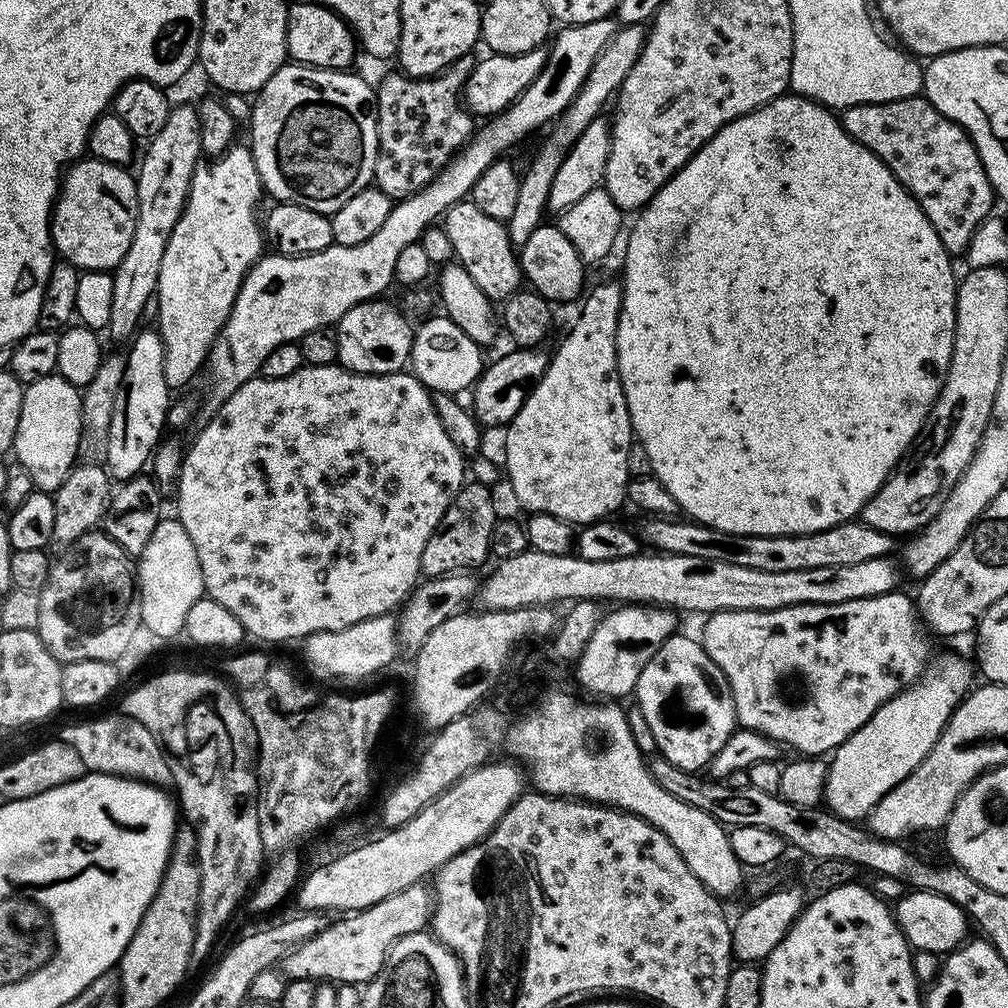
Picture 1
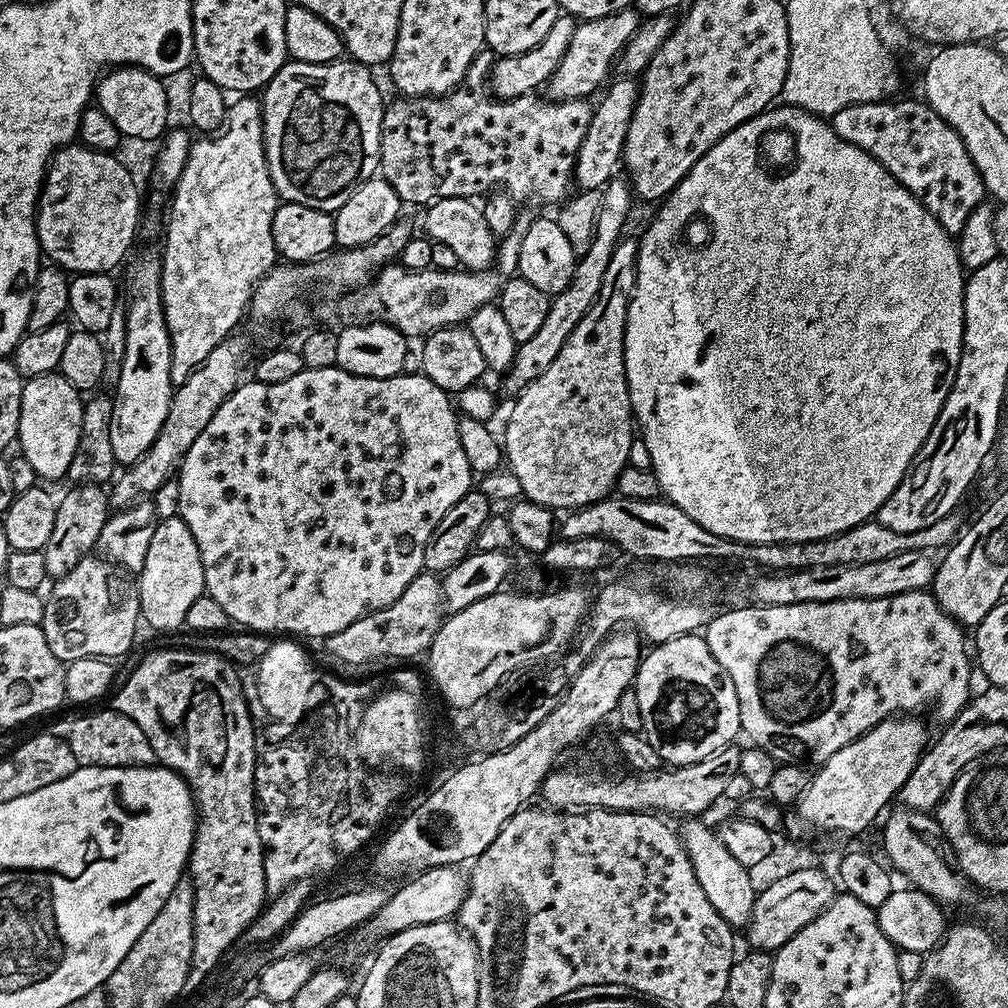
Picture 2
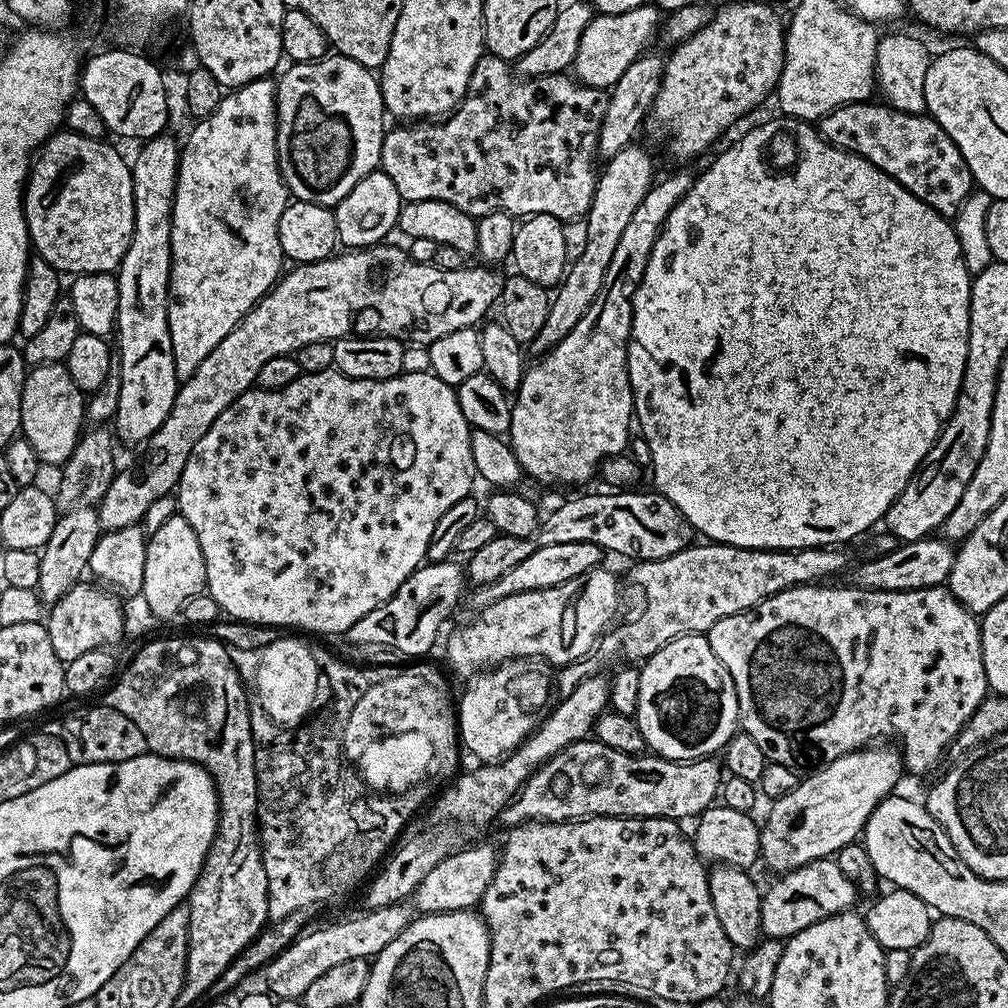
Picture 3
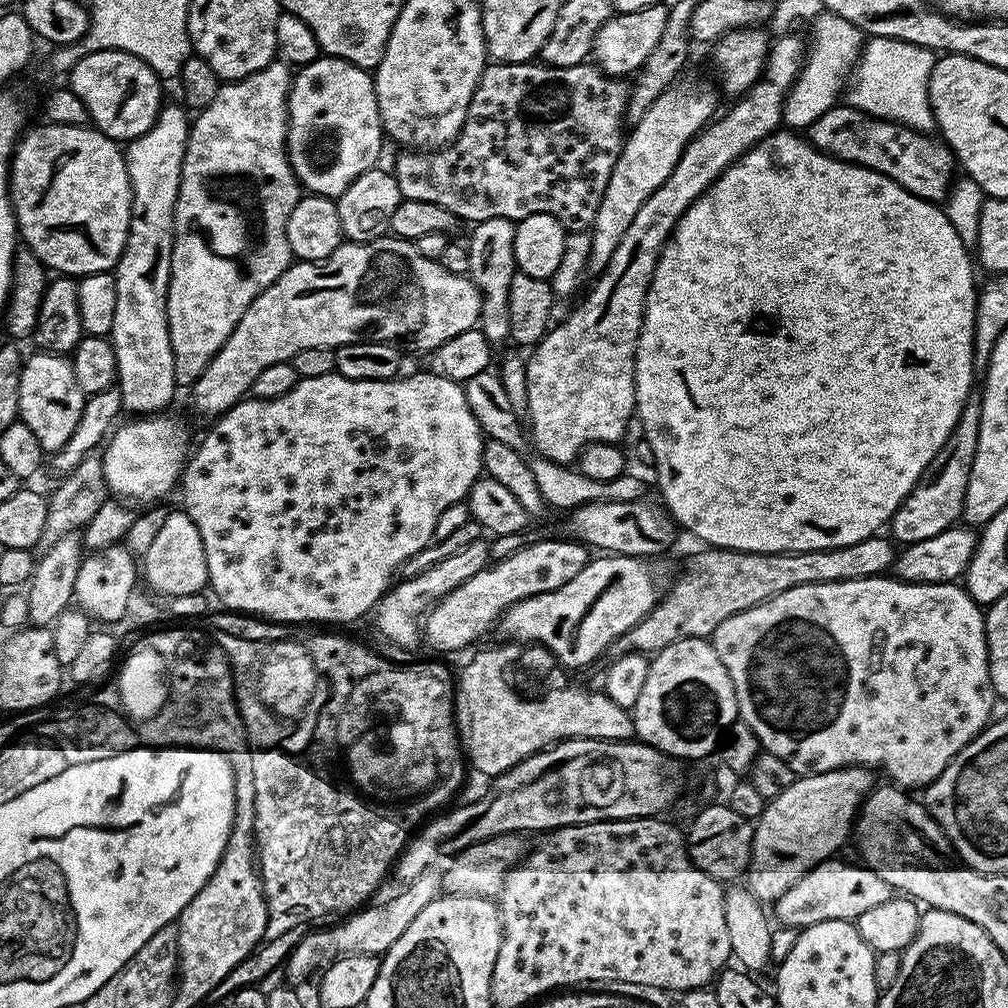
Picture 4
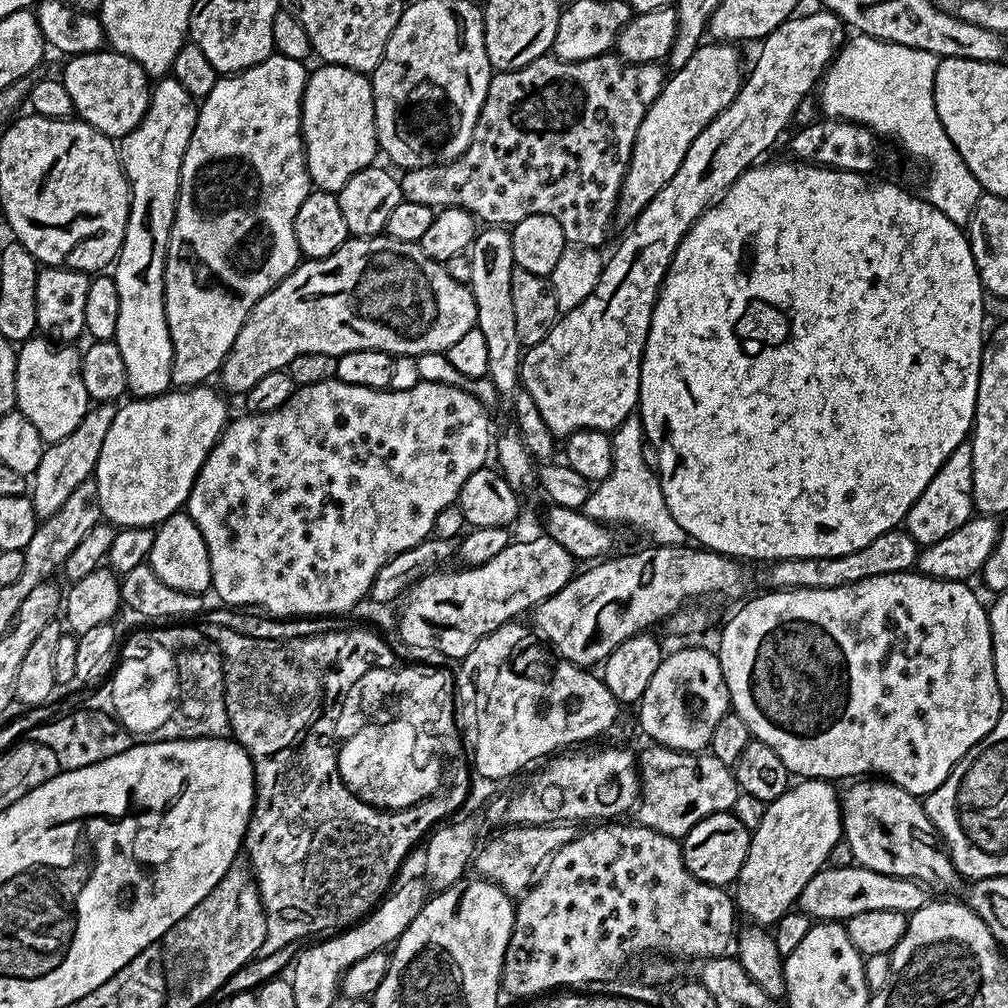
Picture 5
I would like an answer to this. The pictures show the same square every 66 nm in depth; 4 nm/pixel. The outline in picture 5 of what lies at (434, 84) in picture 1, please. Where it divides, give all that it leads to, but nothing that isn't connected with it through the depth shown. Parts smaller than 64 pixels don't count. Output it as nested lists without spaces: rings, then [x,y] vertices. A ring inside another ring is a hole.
[[[554,54],[534,58],[526,66],[513,72],[493,71],[492,81],[486,90],[486,102],[480,111],[472,141],[458,160],[449,164],[439,164],[429,168],[409,168],[399,177],[400,195],[410,202],[430,204],[437,209],[465,208],[471,212],[477,221],[488,226],[511,226],[527,216],[548,216],[554,218],[563,228],[564,239],[567,243],[579,247],[601,247],[615,217],[617,198],[620,194],[621,182],[624,181],[625,170],[628,168],[628,159],[634,146],[634,138],[638,134],[638,126],[642,118],[648,113],[648,108],[658,98],[660,89],[664,87],[666,72],[659,63],[630,64],[621,60],[619,55],[605,54],[595,56],[582,62],[566,62],[559,60]]]

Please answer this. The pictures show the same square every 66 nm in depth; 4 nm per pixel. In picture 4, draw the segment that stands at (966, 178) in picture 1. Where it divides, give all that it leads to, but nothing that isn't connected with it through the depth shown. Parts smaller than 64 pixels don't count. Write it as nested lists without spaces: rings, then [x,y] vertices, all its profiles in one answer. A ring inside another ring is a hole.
[[[837,102],[806,129],[806,136],[827,156],[886,174],[886,178],[898,182],[898,186],[931,204],[943,205],[952,192],[955,172],[958,172],[955,154],[943,139],[920,132],[917,128],[884,120],[881,116],[871,116],[869,112]]]

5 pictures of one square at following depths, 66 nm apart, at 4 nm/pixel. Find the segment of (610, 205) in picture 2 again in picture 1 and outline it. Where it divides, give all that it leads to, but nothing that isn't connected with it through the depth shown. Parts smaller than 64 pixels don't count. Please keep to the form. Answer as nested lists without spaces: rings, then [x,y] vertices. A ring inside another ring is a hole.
[[[516,348],[511,351],[505,356],[498,357],[493,364],[491,361],[471,389],[470,411],[484,428],[507,426],[514,418],[514,414],[522,410],[522,402],[526,402],[532,387],[540,381],[542,374],[546,374],[548,369],[550,356],[547,351],[544,353],[540,348]]]

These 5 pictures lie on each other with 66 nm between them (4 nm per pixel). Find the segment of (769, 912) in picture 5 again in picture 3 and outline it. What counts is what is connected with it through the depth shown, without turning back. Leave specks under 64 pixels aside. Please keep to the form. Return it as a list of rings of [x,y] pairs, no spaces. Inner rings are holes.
[[[880,746],[857,748],[855,752],[834,758],[834,762],[805,775],[808,777],[805,780],[803,777],[796,788],[790,790],[790,794],[771,801],[768,821],[763,821],[760,829],[760,860],[768,863],[776,874],[793,872],[795,868],[801,868],[815,860],[835,857],[839,848],[846,847],[855,836],[857,839],[874,810],[885,798],[897,791],[896,783],[899,782],[900,775],[905,775],[906,772],[901,753],[895,747],[876,747]]]

